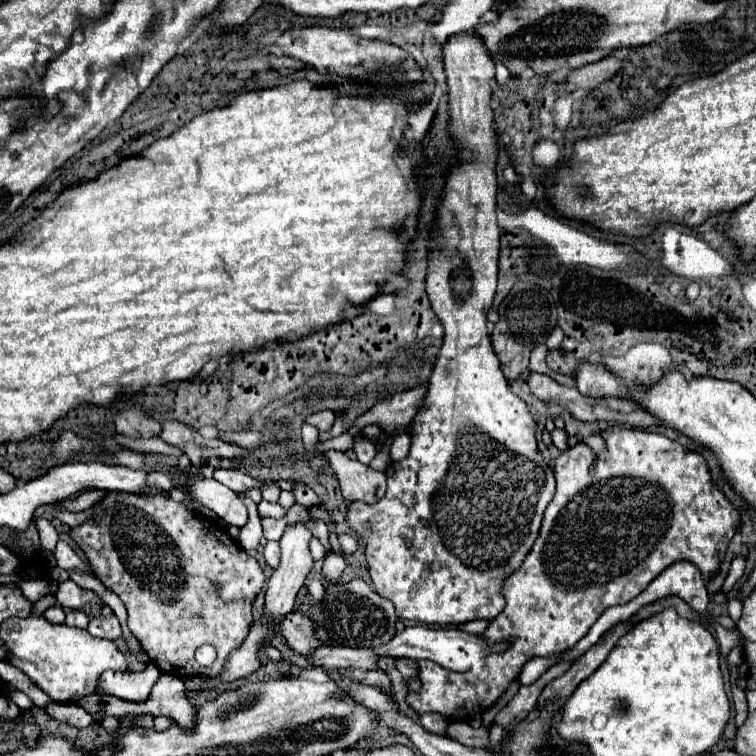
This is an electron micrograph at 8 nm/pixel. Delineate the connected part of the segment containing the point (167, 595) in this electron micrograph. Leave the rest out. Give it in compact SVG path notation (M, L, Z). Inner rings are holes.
M108 492L108 496L96 504L94 516L82 526L72 528L70 536L84 550L94 576L124 602L130 632L140 640L152 664L156 664L164 674L174 674L182 680L200 674L214 676L222 668L222 662L226 662L228 654L246 638L252 624L252 604L266 578L260 564L246 554L240 542L234 542L218 520L190 512L182 502L174 502L162 494L140 496ZM202 644L212 644L218 652L212 666L200 666L194 660L194 652Z

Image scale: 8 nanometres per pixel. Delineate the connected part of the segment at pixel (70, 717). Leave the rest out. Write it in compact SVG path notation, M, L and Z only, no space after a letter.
M50 702L50 704L44 706L44 710L54 720L66 722L66 724L70 724L74 728L86 728L86 726L94 724L94 718L84 708L80 708L76 704L56 704L56 702Z

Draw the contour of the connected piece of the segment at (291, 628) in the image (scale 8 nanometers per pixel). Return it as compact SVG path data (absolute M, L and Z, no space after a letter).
M290 612L284 618L282 626L278 626L278 628L280 628L280 634L286 638L288 646L296 654L310 658L312 652L322 646L322 642L316 638L314 622L310 618L306 618L302 612Z

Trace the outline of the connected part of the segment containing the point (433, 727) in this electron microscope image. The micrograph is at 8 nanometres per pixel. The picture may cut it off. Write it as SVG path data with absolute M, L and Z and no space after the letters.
M422 714L420 716L420 722L424 724L424 728L428 732L434 732L434 734L446 734L446 726L448 726L448 720L442 716L442 714Z

